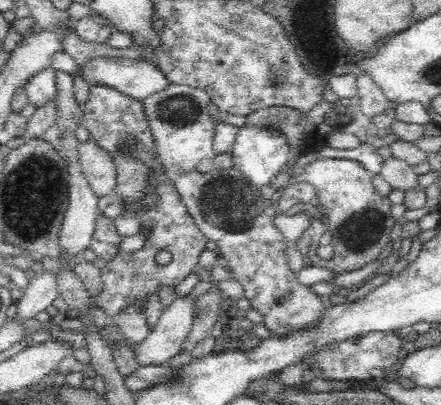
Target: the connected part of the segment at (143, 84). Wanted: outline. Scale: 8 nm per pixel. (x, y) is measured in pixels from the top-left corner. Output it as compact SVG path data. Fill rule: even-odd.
M95 59L82 67L82 70L83 80L89 88L105 84L141 102L171 87L171 82L151 62Z

